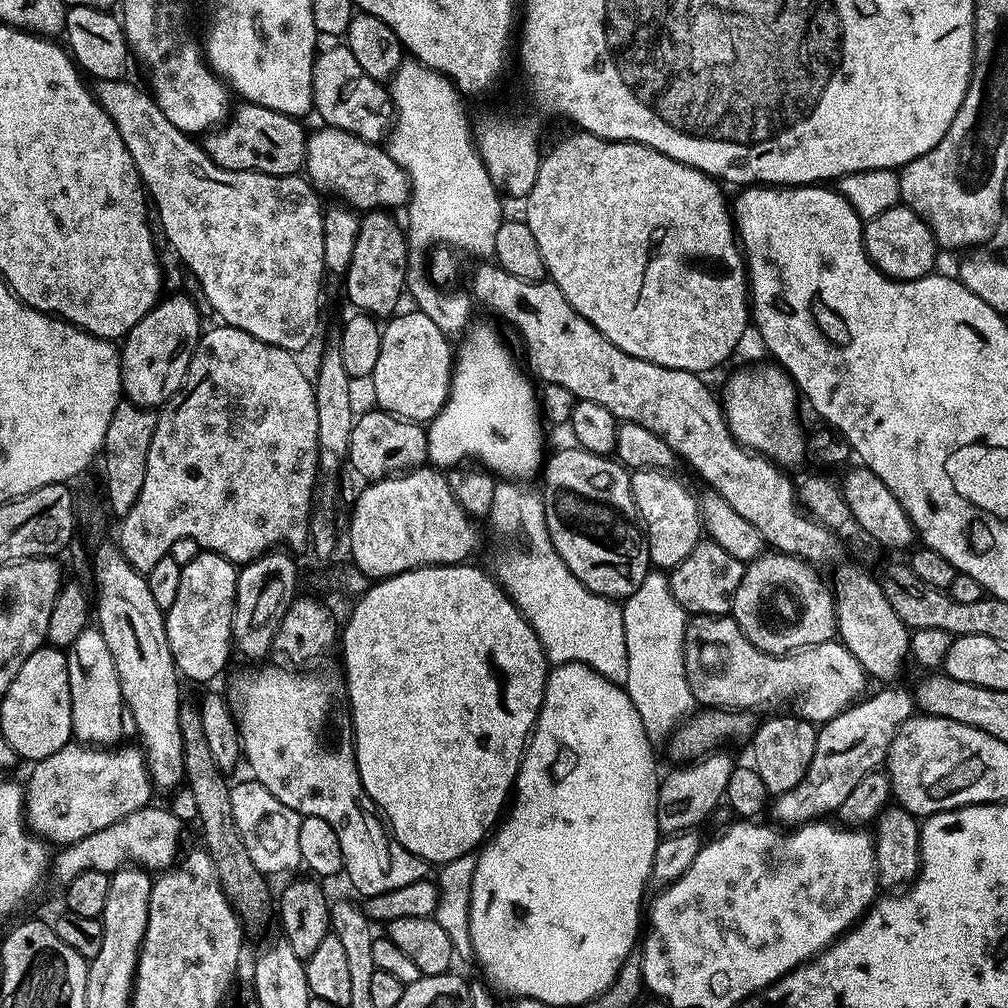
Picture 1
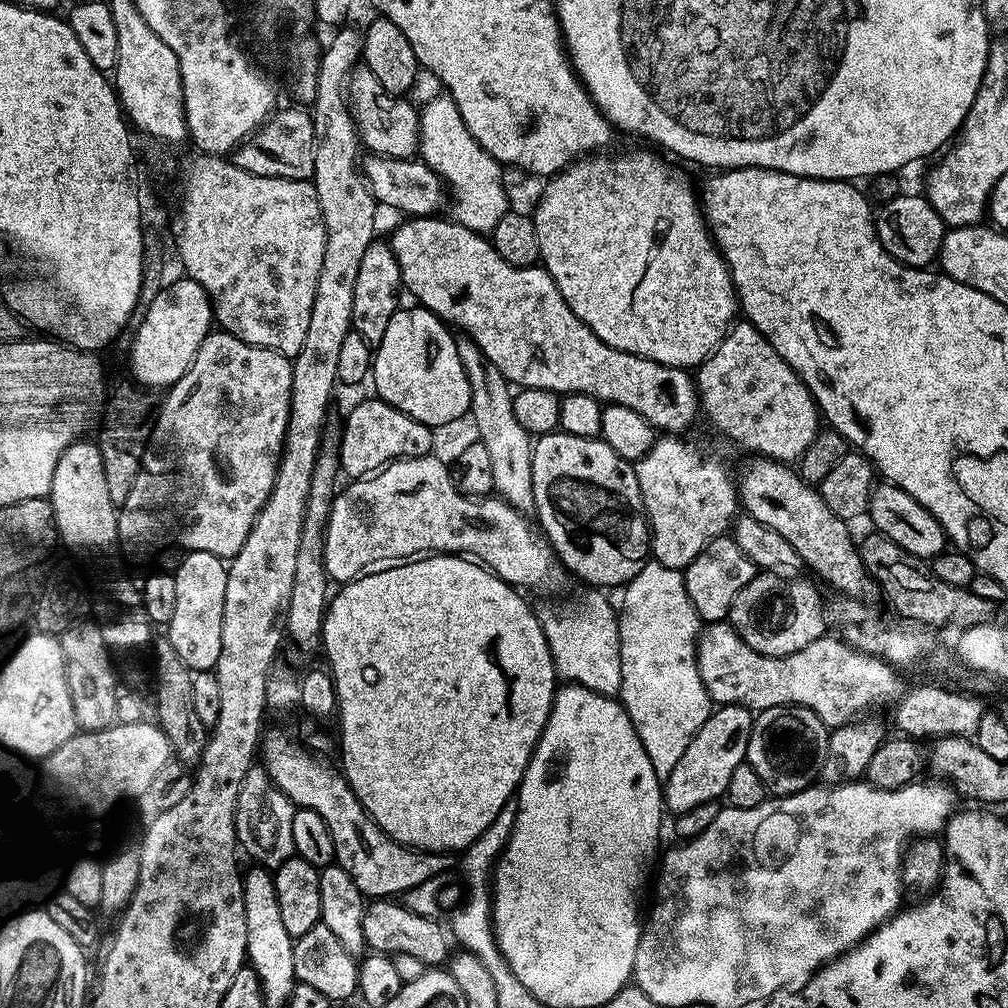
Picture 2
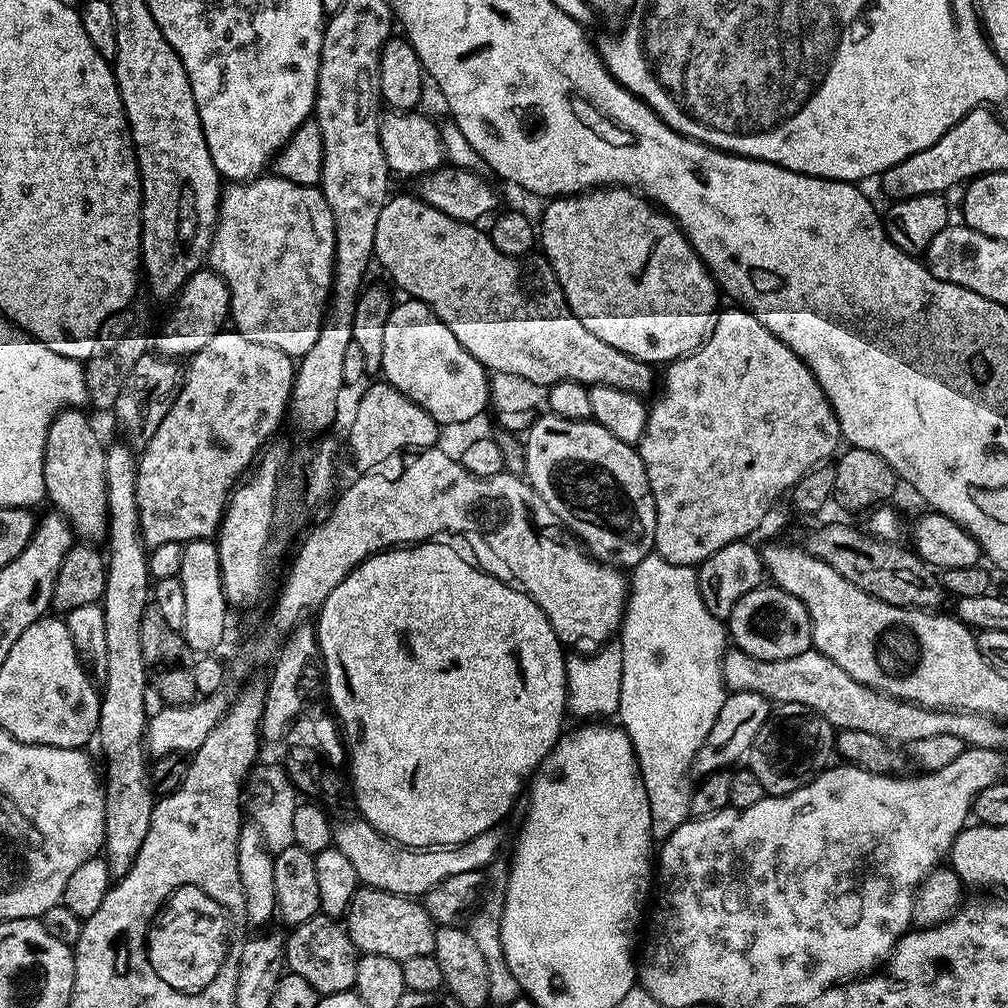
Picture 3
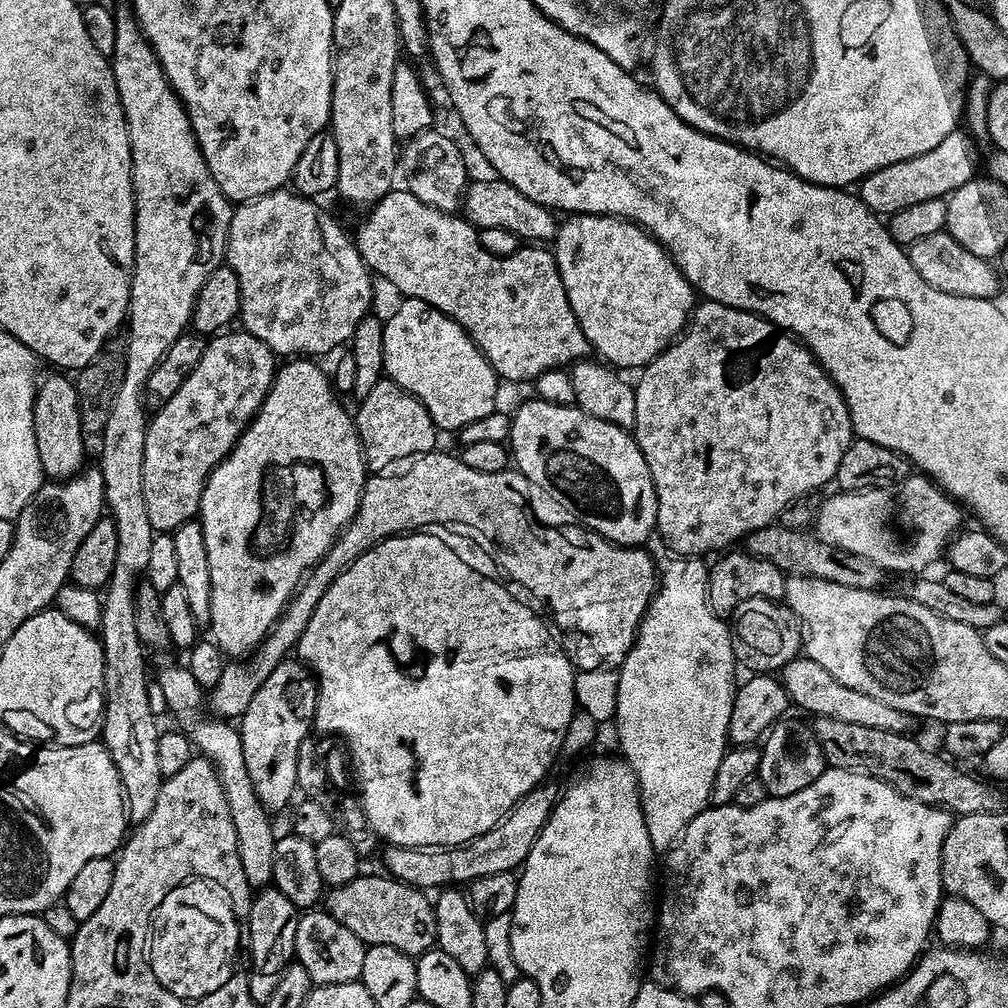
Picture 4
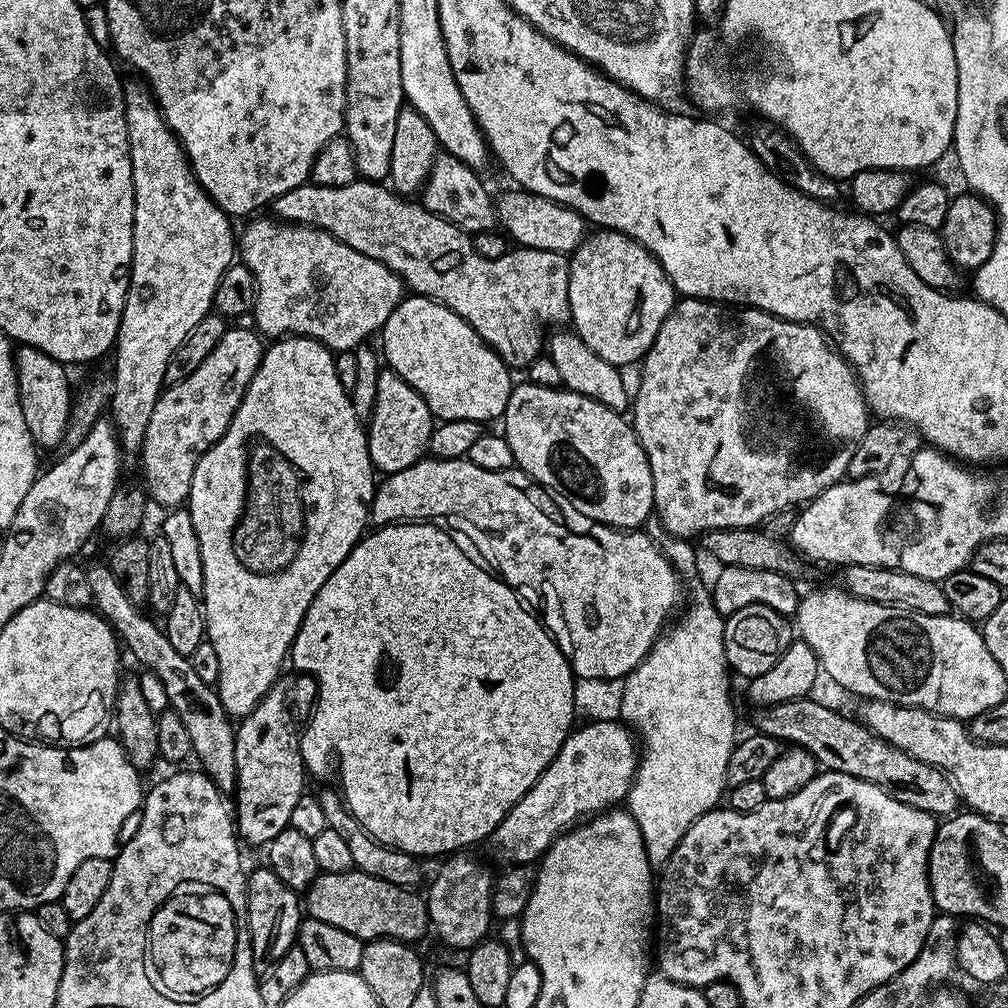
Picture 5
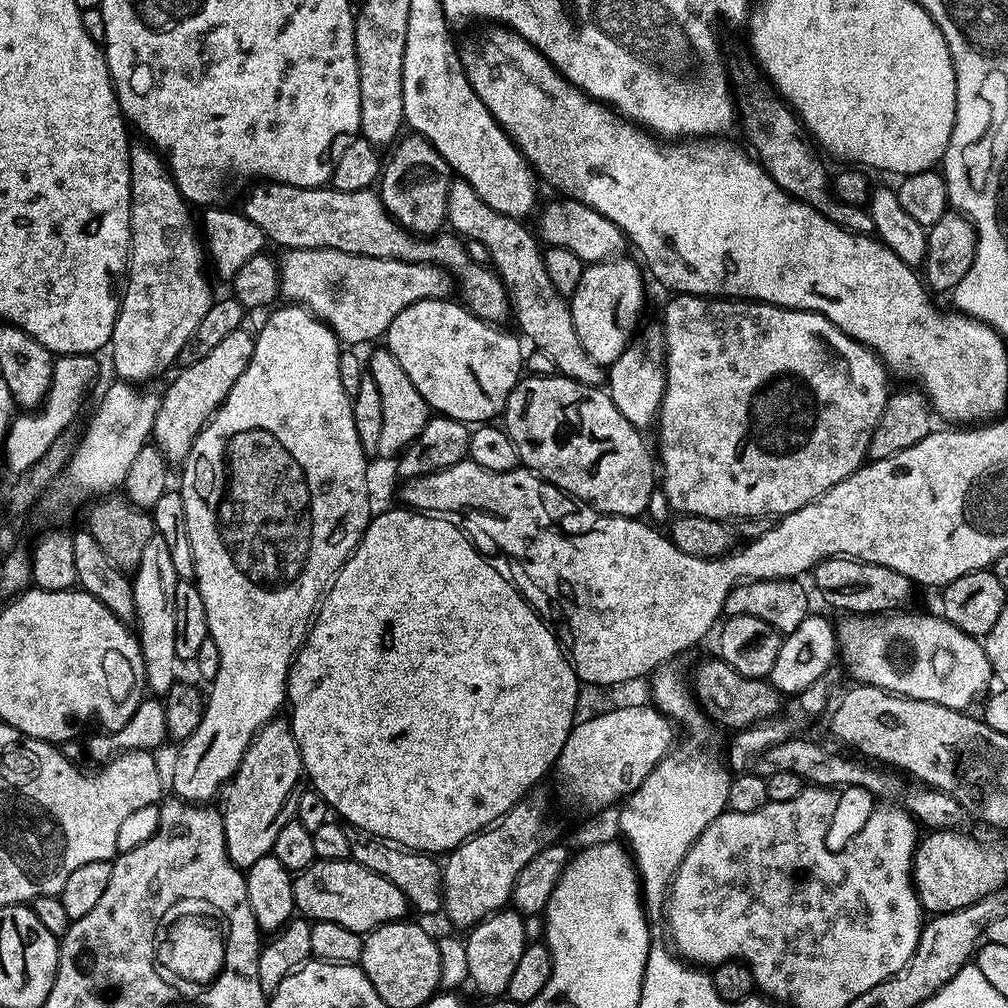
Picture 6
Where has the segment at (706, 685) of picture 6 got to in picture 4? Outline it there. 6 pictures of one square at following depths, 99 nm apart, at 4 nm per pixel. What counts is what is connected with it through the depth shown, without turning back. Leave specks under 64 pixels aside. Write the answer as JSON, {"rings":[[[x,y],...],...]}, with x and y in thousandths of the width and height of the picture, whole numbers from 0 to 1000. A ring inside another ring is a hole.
{"rings":[[[809,711],[805,715],[806,726],[815,740],[818,759],[822,762],[834,762],[844,766],[857,766],[861,770],[871,772],[887,784],[894,786],[899,792],[907,792],[916,798],[926,798],[928,802],[938,802],[949,811],[962,808],[978,808],[991,806],[997,801],[996,790],[979,773],[971,774],[960,766],[955,766],[955,761],[949,760],[943,753],[938,752],[932,745],[924,746],[916,742],[909,734],[904,734],[904,729],[883,724],[867,724],[863,720],[850,720],[848,716],[831,716],[831,712]]]}

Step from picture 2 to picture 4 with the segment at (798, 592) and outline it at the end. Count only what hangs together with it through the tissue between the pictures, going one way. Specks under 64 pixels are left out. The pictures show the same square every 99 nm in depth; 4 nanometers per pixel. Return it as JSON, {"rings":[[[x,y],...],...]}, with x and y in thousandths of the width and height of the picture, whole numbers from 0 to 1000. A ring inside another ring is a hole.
{"rings":[[[740,593],[740,597],[732,600],[724,609],[724,626],[726,629],[726,644],[730,650],[731,660],[738,659],[746,669],[766,669],[777,664],[778,660],[791,654],[795,650],[794,618],[792,613],[781,599],[773,595],[761,595],[760,593]]]}

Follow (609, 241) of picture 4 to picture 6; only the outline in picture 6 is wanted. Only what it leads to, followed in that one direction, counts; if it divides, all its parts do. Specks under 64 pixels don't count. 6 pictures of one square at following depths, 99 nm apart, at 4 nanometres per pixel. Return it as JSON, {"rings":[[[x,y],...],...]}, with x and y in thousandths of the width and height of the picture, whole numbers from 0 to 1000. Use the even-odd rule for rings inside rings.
{"rings":[[[608,256],[582,263],[565,295],[567,318],[573,339],[577,339],[577,347],[581,347],[581,351],[596,363],[609,360],[618,351],[623,338],[632,328],[636,320],[635,313],[639,310],[640,271],[630,257],[619,257]]]}

